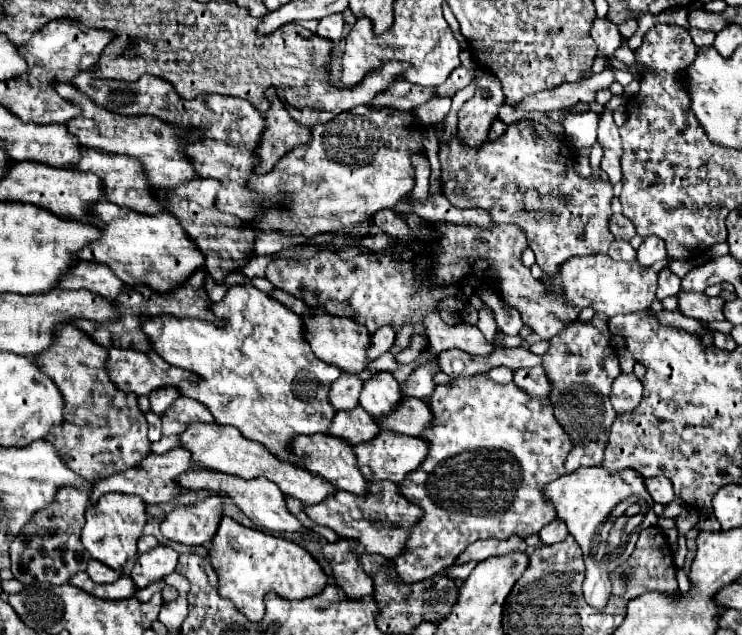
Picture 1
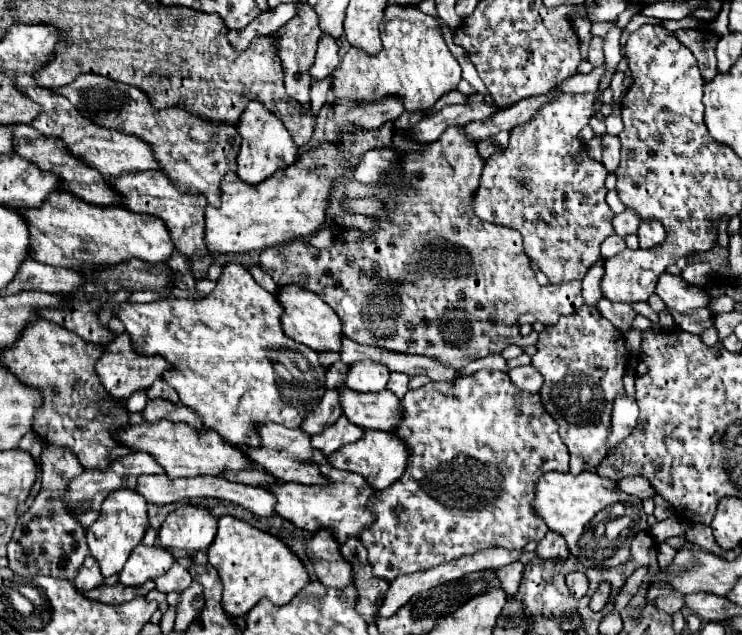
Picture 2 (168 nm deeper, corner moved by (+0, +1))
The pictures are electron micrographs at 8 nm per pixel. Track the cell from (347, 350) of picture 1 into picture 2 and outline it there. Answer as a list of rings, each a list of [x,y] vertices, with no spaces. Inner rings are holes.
[[[287,284],[287,286],[279,286],[277,288],[277,300],[283,308],[281,314],[281,328],[283,332],[293,338],[295,342],[301,342],[305,346],[309,346],[311,350],[331,350],[331,352],[339,352],[339,344],[341,344],[341,320],[339,316],[333,312],[331,306],[327,306],[319,296],[315,296],[309,290],[303,290],[295,284]]]

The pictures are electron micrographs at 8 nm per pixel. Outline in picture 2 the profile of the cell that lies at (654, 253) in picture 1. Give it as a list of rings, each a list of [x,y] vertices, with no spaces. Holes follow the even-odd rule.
[[[643,220],[637,230],[639,248],[651,248],[665,240],[665,228],[659,220]]]

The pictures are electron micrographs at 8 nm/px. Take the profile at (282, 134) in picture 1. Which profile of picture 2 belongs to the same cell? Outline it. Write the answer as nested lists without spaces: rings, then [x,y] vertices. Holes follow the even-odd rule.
[[[251,100],[247,104],[237,128],[241,136],[241,148],[237,154],[237,176],[243,182],[259,184],[261,180],[267,180],[269,176],[273,176],[275,170],[291,166],[295,162],[295,154],[299,148],[293,144],[281,120],[275,114],[267,112],[267,108],[263,108],[263,104],[259,104],[257,100]]]

